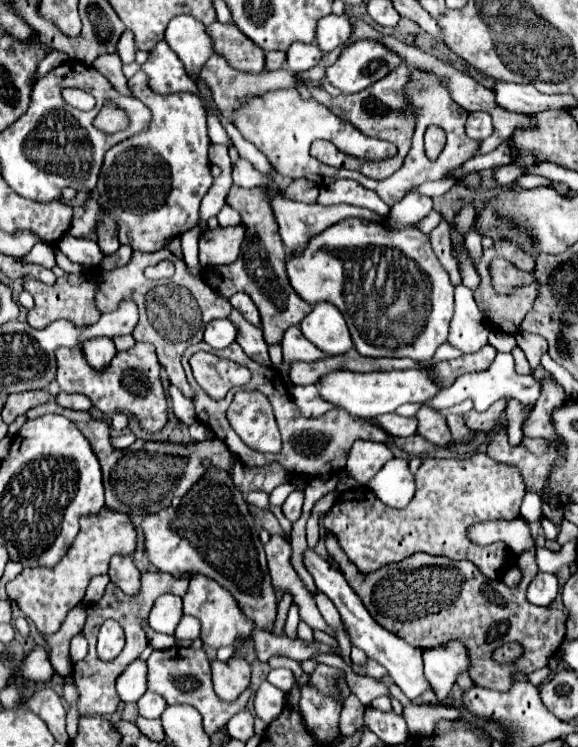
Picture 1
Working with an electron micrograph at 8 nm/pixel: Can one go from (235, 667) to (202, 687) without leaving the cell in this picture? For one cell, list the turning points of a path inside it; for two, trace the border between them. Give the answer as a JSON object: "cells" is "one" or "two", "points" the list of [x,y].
{"cells":"two","points":[[211,663],[213,687],[216,694],[222,700],[232,702],[249,687]]}

